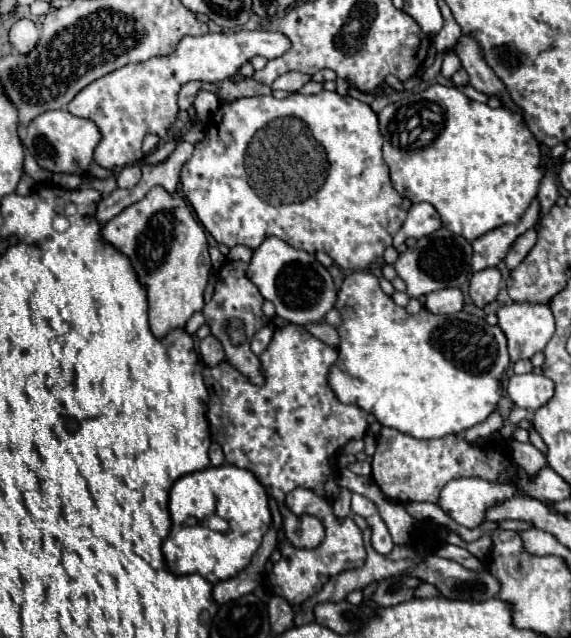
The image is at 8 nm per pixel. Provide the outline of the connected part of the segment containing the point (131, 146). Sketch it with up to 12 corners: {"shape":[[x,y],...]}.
{"shape":[[277,31],[207,33],[93,81],[69,111],[97,123],[95,161],[121,169],[163,137],[187,81],[281,57]]}

